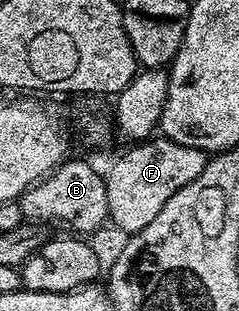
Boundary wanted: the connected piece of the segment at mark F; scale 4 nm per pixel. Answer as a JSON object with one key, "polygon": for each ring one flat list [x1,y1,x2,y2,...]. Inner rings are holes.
{"polygon":[[148,138,142,142,135,142,124,156,119,156,111,164,111,169,106,169,105,179,107,181,107,214,110,223,116,224,123,231,123,234,134,234,145,230,157,214,161,214,161,209,165,207,165,202,181,190,181,186,189,186,201,170,205,170,209,159,208,153,197,150,193,146,181,146,181,142,173,142,166,138]]}

